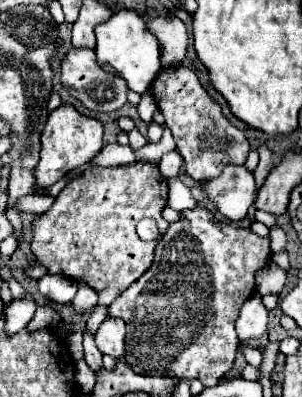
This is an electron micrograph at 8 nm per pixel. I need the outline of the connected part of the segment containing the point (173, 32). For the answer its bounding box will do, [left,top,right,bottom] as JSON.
[147,16,187,66]

